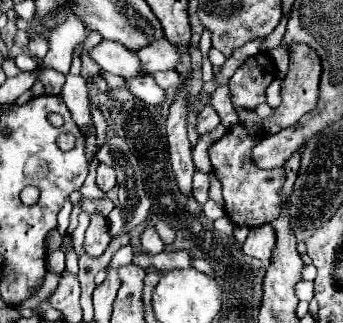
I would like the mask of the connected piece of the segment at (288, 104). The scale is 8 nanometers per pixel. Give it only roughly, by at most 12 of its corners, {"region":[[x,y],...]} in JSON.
{"region":[[308,44],[290,46],[282,104],[266,134],[314,110],[322,64]]}

